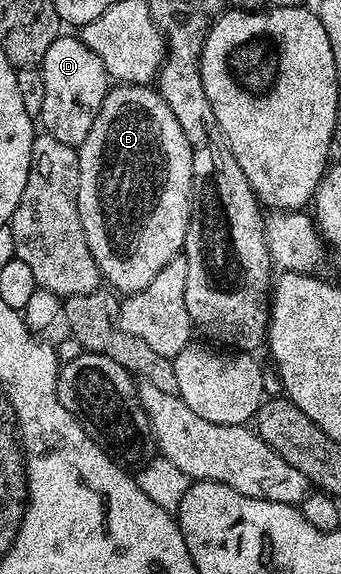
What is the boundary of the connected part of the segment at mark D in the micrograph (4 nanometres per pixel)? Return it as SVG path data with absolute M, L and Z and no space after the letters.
M60 35L45 51L41 68L45 79L45 103L41 103L39 112L42 128L53 139L77 147L89 135L89 127L93 127L107 94L109 78L105 67L78 36Z

